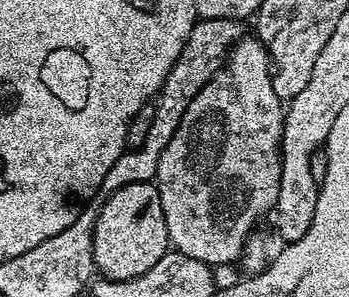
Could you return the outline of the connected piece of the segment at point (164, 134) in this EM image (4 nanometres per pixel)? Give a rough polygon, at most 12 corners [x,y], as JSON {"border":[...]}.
{"border":[[195,20],[155,100],[144,145],[101,192],[151,182],[196,94],[243,40],[242,21]]}

